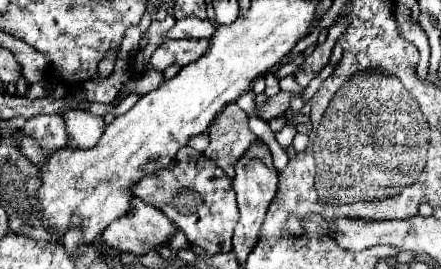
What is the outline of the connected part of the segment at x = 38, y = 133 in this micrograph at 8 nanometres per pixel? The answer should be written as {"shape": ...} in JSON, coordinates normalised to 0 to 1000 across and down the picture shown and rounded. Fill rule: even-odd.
{"shape":[[[86,428],[59,450],[50,472],[59,502],[68,502],[95,569],[122,569],[150,546],[154,532],[154,494],[150,494],[150,457],[141,428]]]}

